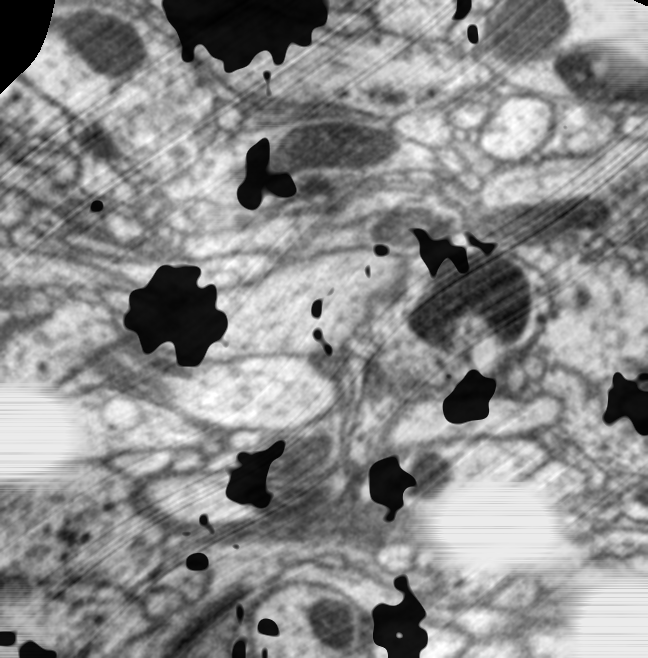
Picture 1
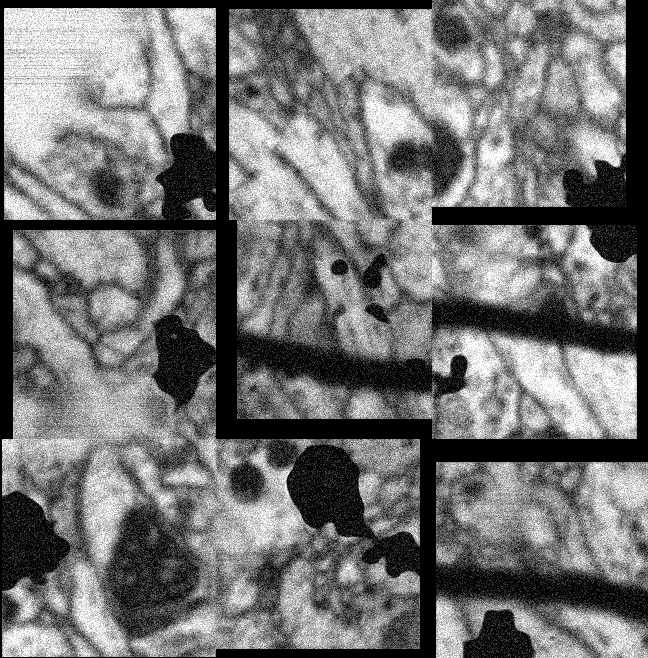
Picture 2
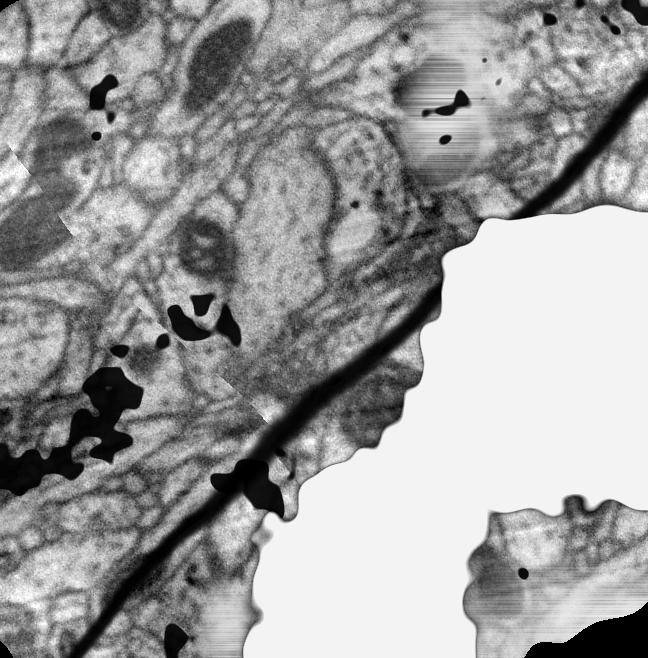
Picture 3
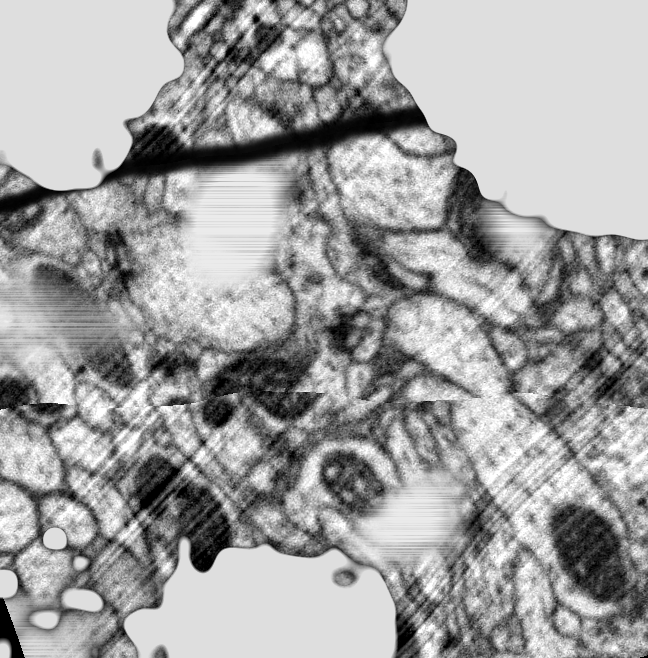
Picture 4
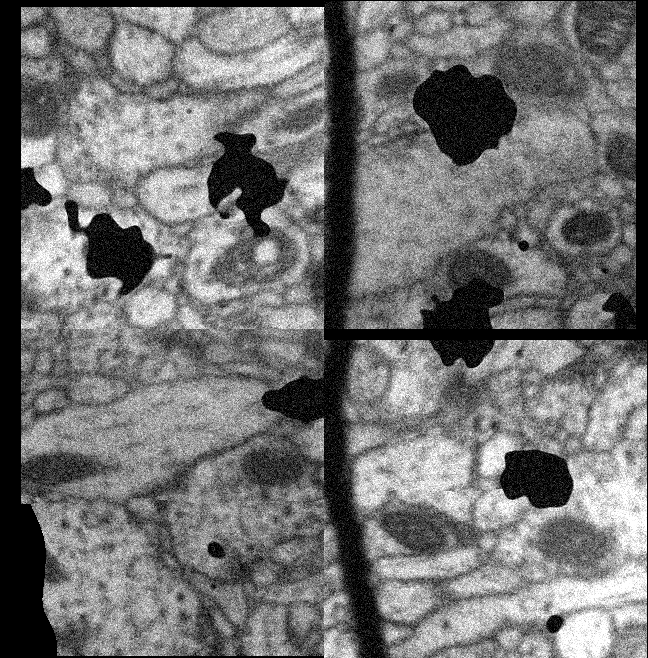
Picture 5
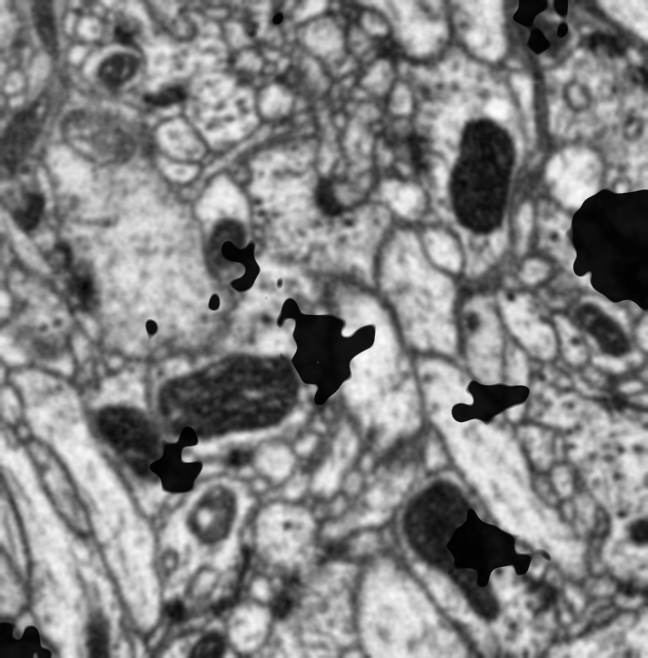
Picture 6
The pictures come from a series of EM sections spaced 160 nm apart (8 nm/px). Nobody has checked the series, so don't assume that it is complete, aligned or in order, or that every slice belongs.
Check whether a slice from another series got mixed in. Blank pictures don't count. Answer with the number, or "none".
none

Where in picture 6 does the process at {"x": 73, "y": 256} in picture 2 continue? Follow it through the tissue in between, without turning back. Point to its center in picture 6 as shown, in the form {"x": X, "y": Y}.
{"x": 424, "y": 299}

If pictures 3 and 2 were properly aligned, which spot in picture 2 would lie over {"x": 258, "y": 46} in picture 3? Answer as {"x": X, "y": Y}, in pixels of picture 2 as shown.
{"x": 572, "y": 112}

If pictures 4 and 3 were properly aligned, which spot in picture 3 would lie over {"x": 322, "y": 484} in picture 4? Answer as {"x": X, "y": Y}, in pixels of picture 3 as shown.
{"x": 135, "y": 326}

